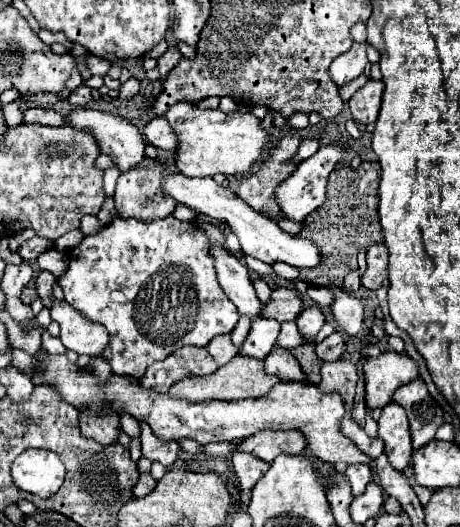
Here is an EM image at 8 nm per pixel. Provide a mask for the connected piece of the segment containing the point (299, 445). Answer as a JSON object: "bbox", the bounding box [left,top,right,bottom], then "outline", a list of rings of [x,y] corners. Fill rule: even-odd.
{"bbox":[240,431,308,463],"outline":[[[298,431],[254,433],[254,437],[248,437],[240,443],[240,451],[250,451],[268,463],[272,463],[274,457],[280,453],[290,453],[290,455],[304,453],[306,447],[308,447],[308,441]]]}

